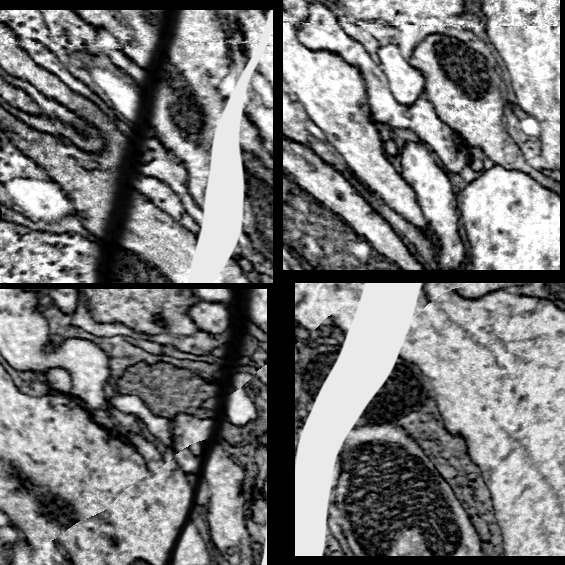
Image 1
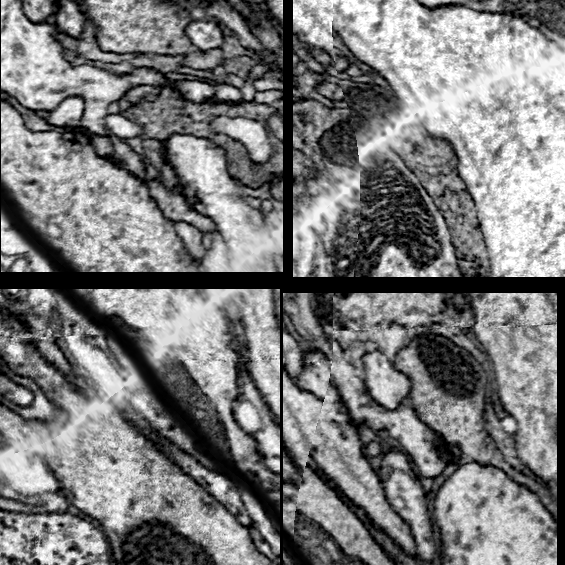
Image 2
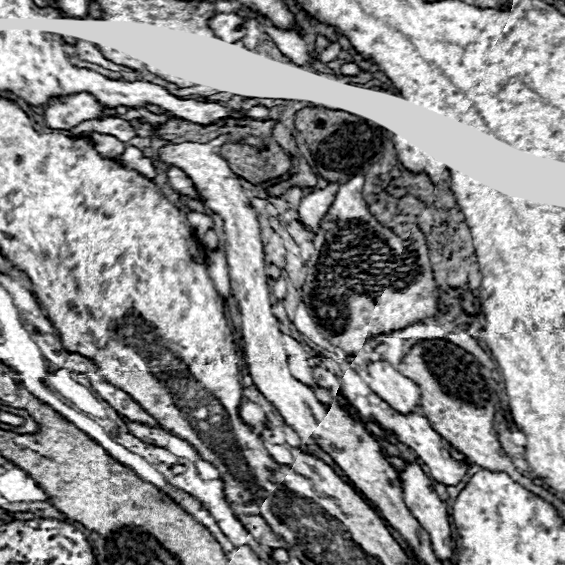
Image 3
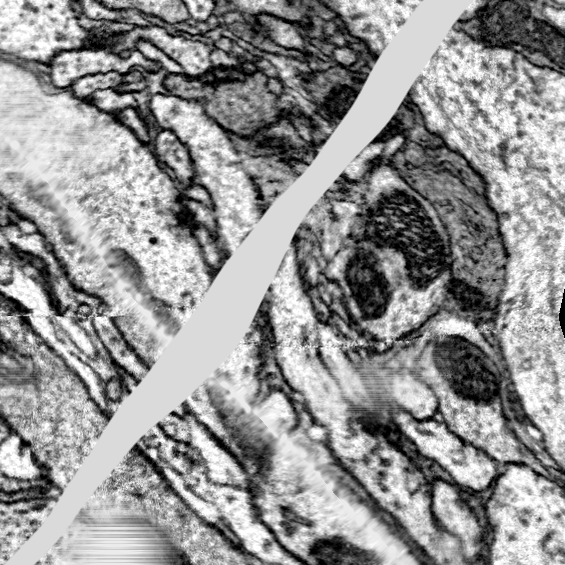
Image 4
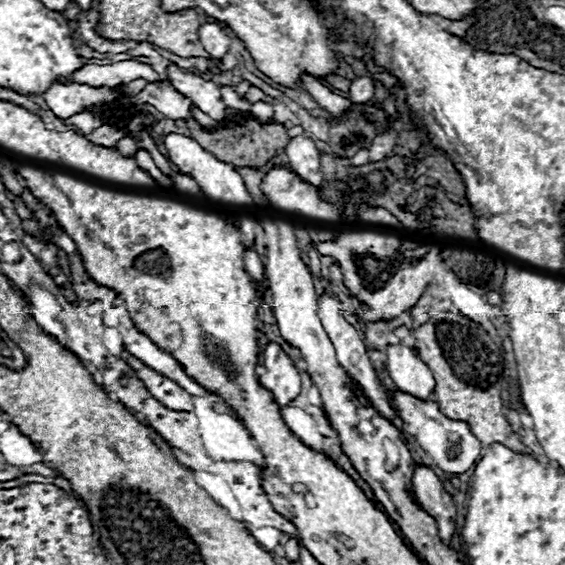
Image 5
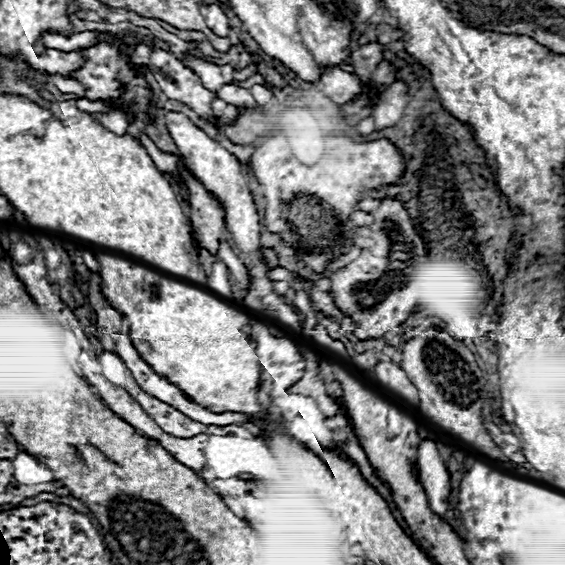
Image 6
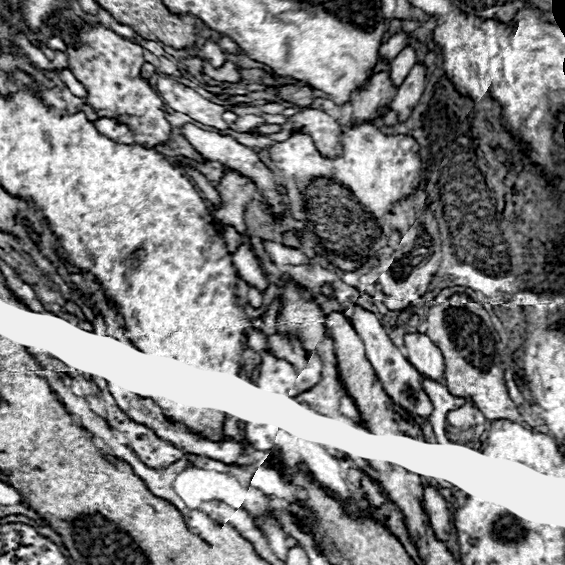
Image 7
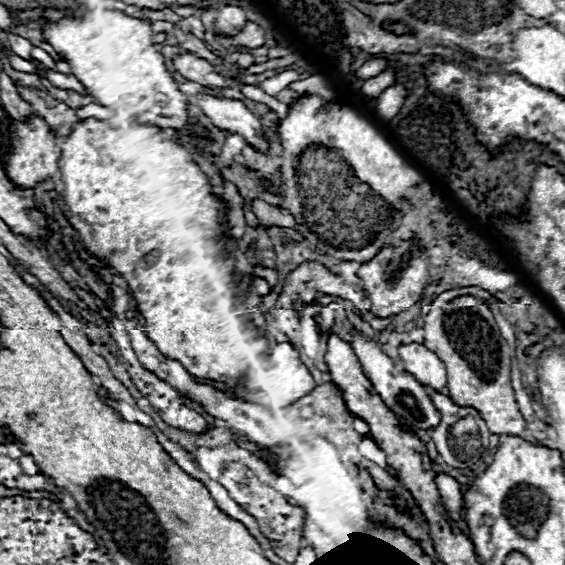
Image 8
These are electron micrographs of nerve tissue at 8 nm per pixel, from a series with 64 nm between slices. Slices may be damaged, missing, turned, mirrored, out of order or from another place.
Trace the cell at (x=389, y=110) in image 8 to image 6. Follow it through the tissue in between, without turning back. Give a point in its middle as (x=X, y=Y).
(x=391, y=104)

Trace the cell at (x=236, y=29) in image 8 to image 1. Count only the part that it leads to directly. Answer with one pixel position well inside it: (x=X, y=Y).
(x=213, y=317)

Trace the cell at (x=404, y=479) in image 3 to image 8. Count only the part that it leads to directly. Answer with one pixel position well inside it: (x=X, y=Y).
(x=448, y=488)

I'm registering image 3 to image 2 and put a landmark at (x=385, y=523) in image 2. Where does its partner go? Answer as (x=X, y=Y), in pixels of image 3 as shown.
(x=401, y=524)

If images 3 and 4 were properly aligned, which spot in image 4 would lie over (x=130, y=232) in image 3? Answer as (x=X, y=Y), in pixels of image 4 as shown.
(x=119, y=190)

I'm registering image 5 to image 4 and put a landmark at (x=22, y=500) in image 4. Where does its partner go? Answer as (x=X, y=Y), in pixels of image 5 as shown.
(x=25, y=488)

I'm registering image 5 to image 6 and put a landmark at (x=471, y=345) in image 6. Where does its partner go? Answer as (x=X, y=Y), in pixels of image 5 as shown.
(x=488, y=322)

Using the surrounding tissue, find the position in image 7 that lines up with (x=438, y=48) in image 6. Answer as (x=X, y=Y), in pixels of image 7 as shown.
(x=443, y=35)

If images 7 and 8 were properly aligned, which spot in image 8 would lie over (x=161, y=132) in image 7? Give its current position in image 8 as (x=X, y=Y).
(x=170, y=108)

